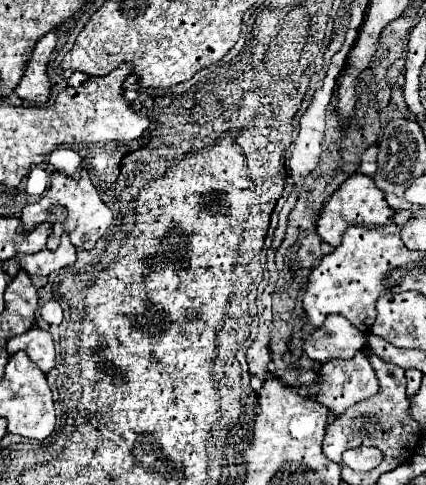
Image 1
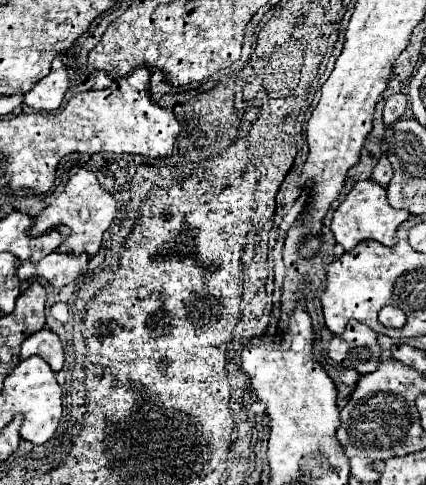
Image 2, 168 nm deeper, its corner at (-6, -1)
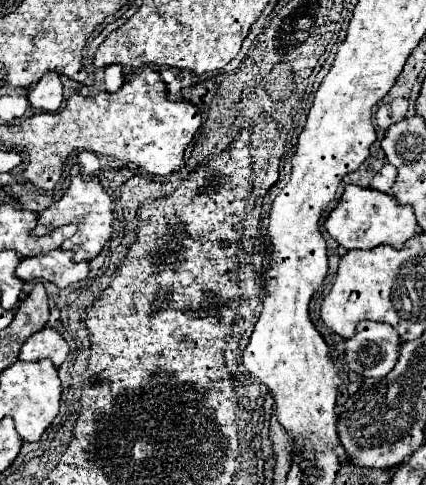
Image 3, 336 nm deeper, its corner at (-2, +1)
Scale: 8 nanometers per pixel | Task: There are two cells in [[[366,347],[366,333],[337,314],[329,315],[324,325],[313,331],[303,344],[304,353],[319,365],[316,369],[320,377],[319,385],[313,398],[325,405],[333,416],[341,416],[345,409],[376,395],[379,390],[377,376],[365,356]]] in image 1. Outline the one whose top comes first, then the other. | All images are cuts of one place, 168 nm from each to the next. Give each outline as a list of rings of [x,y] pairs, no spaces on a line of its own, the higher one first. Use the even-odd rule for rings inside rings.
[[[337,314],[329,315],[325,319],[324,325],[313,331],[305,341],[305,344],[303,344],[304,353],[310,359],[314,359],[317,365],[322,365],[332,360],[349,360],[366,347],[366,333],[355,328],[342,315]]]
[[[364,350],[357,352],[355,357],[349,360],[327,361],[319,365],[316,370],[320,378],[313,398],[325,405],[333,416],[341,416],[345,409],[376,395],[379,390],[377,376],[375,376],[369,359],[365,356]]]

